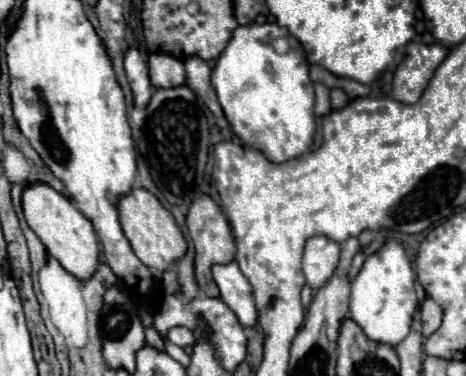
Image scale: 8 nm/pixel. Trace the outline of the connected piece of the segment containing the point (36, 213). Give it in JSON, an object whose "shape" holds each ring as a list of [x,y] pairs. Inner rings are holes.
{"shape":[[[34,182],[28,184],[22,192],[22,208],[28,226],[42,240],[48,254],[52,254],[76,278],[90,278],[94,274],[100,254],[96,230],[92,222],[66,196],[44,182]]]}

